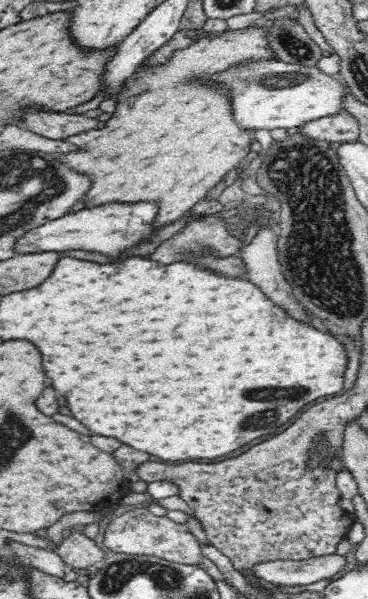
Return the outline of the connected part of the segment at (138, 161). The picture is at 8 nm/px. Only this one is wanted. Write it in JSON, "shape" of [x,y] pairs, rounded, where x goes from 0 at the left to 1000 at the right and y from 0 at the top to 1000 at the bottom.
{"shape":[[[736,32],[720,42],[682,42],[660,48],[614,48],[576,62],[546,62],[508,80],[478,83],[448,105],[402,115],[378,114],[340,137],[337,145],[302,167],[313,169],[318,184],[280,214],[234,217],[182,229],[179,234],[207,244],[198,254],[166,254],[166,269],[188,280],[242,290],[253,301],[247,317],[231,327],[236,344],[274,344],[285,337],[378,337],[416,336],[432,342],[418,381],[432,384],[473,372],[524,342],[554,332],[563,322],[584,312],[628,284],[639,282],[679,252],[688,219],[660,215],[639,204],[628,190],[628,164],[622,147],[611,140],[552,140],[535,130],[563,130],[584,120],[617,117],[660,100],[731,100],[747,97],[742,82],[731,78],[726,47]]]}

